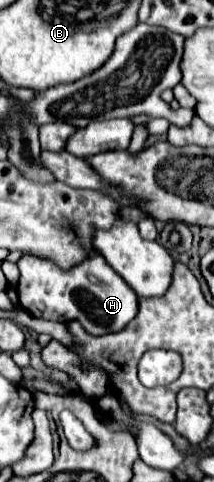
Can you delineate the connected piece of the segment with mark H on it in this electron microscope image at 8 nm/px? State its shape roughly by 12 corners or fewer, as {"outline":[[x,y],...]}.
{"outline":[[103,255],[61,271],[17,261],[19,305],[37,319],[121,331],[139,297]]}

